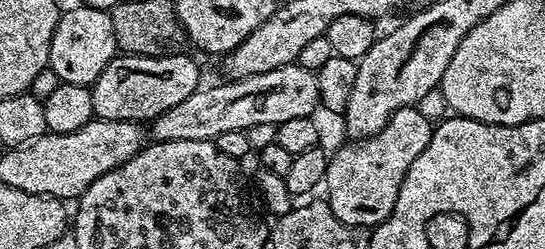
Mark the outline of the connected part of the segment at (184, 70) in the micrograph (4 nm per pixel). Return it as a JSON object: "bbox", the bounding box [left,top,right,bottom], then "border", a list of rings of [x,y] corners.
{"bbox":[90,51,200,123],"border":[[[176,51],[165,57],[136,57],[134,55],[117,55],[101,71],[101,75],[90,86],[91,98],[93,99],[93,111],[95,117],[101,121],[137,121],[150,123],[157,115],[169,111],[169,107],[177,107],[177,103],[189,99],[196,89],[200,88],[199,65],[191,57],[186,57],[186,52]]]}

